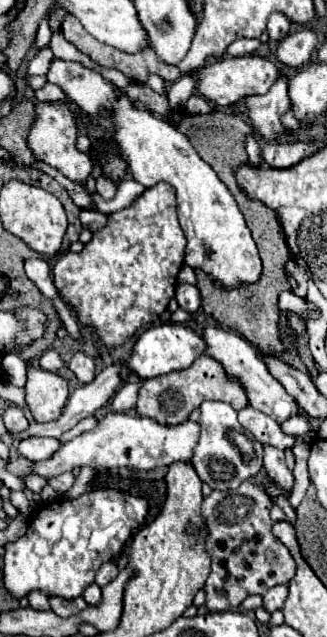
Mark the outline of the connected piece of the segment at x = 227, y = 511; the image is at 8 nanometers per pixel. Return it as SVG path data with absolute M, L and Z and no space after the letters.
M240 483L236 489L212 491L202 503L202 525L206 529L204 547L212 557L210 575L206 579L206 609L236 609L248 595L264 595L270 587L288 583L296 573L296 563L288 547L272 535L270 519L272 499L254 483Z

